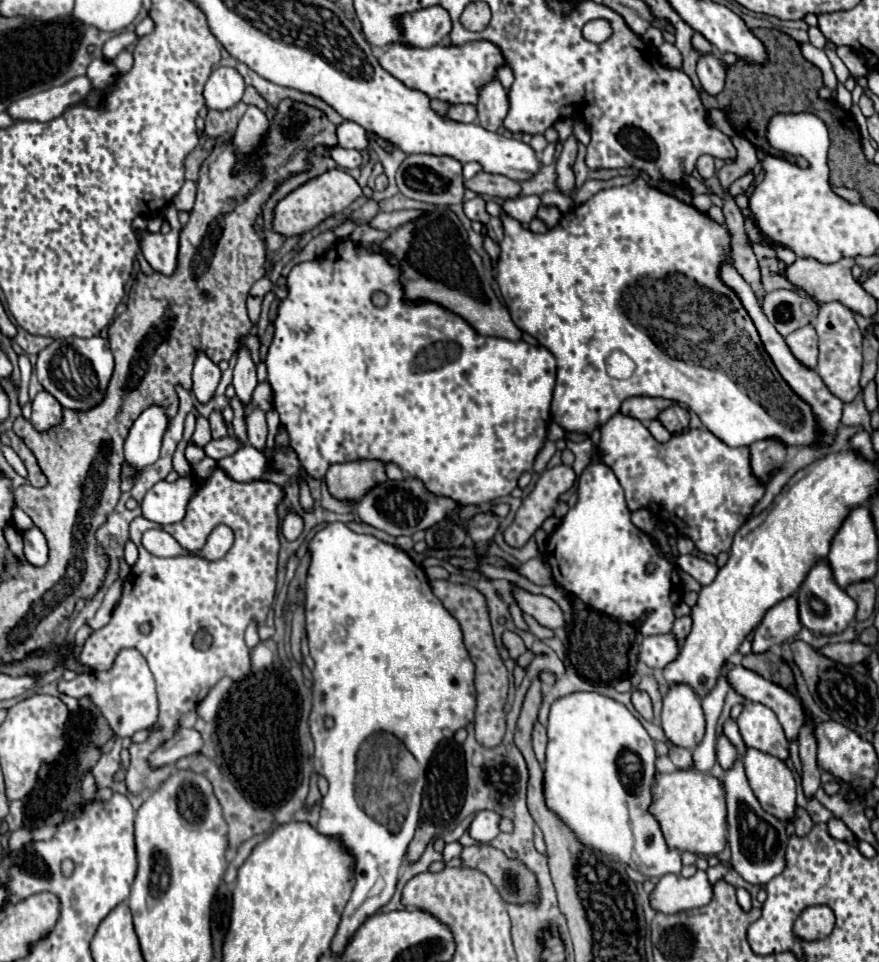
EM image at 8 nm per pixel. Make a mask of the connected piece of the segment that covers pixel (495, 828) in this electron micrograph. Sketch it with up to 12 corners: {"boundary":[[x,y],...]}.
{"boundary":[[482,810],[470,826],[470,836],[488,844],[500,834],[500,816]]}

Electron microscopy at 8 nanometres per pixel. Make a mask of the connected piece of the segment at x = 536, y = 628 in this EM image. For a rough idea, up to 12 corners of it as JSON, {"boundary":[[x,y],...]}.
{"boundary":[[524,614],[530,632],[544,640],[552,638],[554,632],[538,624],[532,616]]}

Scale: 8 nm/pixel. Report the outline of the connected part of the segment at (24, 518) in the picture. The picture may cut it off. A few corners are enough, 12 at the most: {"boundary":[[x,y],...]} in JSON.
{"boundary":[[16,506],[12,508],[12,520],[16,528],[32,526],[30,516]]}

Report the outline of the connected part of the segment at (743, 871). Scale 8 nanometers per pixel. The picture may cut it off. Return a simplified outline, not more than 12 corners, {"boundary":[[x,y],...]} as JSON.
{"boundary":[[726,772],[730,868],[766,886],[786,866],[784,822]]}

